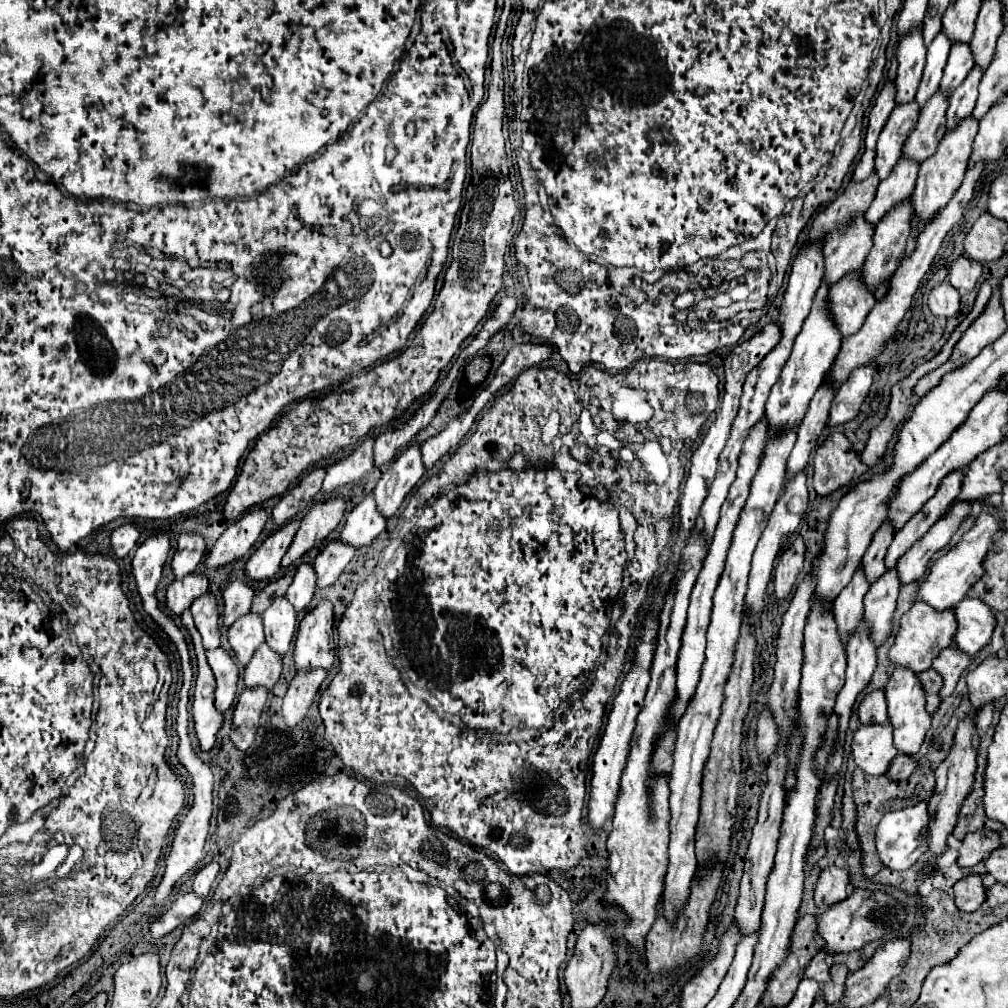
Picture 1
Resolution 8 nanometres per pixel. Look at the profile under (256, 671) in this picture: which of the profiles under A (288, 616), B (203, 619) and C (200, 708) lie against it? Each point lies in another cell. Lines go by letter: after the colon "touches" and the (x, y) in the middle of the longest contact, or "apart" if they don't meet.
A: touches (272, 650)
B: apart
C: apart

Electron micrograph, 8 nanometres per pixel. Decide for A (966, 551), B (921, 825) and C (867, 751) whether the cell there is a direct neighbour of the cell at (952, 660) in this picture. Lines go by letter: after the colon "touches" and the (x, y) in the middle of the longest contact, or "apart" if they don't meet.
A: apart
B: apart
C: apart

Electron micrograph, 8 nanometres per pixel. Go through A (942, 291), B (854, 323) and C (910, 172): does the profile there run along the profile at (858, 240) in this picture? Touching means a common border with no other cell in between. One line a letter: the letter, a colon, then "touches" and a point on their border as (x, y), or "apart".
A: apart
B: touches (842, 279)
C: touches (868, 222)

